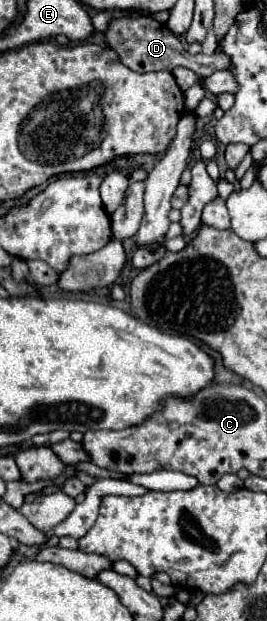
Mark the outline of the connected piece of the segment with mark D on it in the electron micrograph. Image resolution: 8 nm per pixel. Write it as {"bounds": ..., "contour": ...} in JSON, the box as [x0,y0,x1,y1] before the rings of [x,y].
{"bounds":[106,17,230,79],"contour":[[[122,17],[122,19],[114,19],[106,31],[106,43],[116,49],[116,53],[120,53],[120,59],[124,65],[128,65],[132,71],[138,73],[148,73],[148,71],[160,71],[160,69],[168,69],[172,71],[174,67],[182,65],[186,69],[192,69],[200,79],[212,75],[214,71],[220,69],[230,69],[230,57],[226,53],[222,53],[220,49],[214,55],[190,55],[184,45],[180,43],[180,39],[162,23],[148,19],[148,17]]]}

